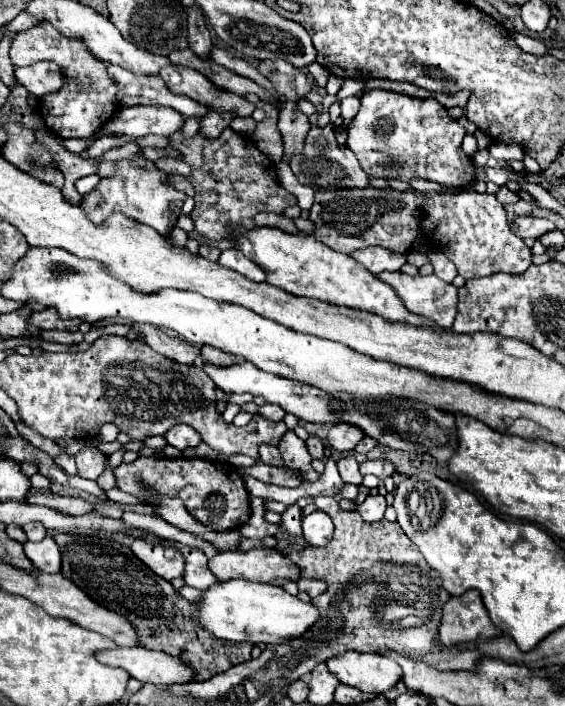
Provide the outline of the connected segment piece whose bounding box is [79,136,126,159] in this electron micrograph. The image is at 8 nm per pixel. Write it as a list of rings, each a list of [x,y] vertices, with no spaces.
[[[103,136],[100,139],[96,140],[89,150],[85,150],[79,154],[82,158],[94,158],[101,156],[103,153],[108,150],[119,146],[122,146],[123,143],[126,143],[126,136],[120,138],[115,138],[114,136]]]

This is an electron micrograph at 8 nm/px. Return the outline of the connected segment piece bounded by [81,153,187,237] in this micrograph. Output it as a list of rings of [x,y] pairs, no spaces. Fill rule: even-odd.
[[[141,153],[135,159],[119,159],[115,161],[117,169],[111,177],[103,177],[99,185],[83,195],[81,209],[91,217],[95,223],[103,223],[111,213],[123,213],[129,219],[153,227],[157,233],[167,237],[169,229],[175,225],[181,205],[185,201],[185,193],[177,191],[169,183],[169,175],[155,167],[153,161],[145,159]],[[175,203],[175,207],[171,207]]]

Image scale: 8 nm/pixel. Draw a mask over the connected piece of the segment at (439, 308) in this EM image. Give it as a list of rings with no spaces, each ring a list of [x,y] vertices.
[[[383,271],[383,273],[377,275],[377,279],[381,279],[383,283],[387,283],[395,289],[397,297],[403,301],[407,311],[431,319],[441,329],[451,329],[453,327],[453,321],[455,321],[455,315],[457,315],[457,289],[451,283],[445,283],[445,281],[437,279],[435,275],[411,277],[403,271],[393,271],[393,273]]]

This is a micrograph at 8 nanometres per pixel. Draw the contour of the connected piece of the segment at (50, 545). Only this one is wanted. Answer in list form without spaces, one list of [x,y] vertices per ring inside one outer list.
[[[45,537],[39,543],[25,543],[25,555],[31,559],[35,569],[45,573],[59,573],[61,569],[61,553],[51,537]]]

